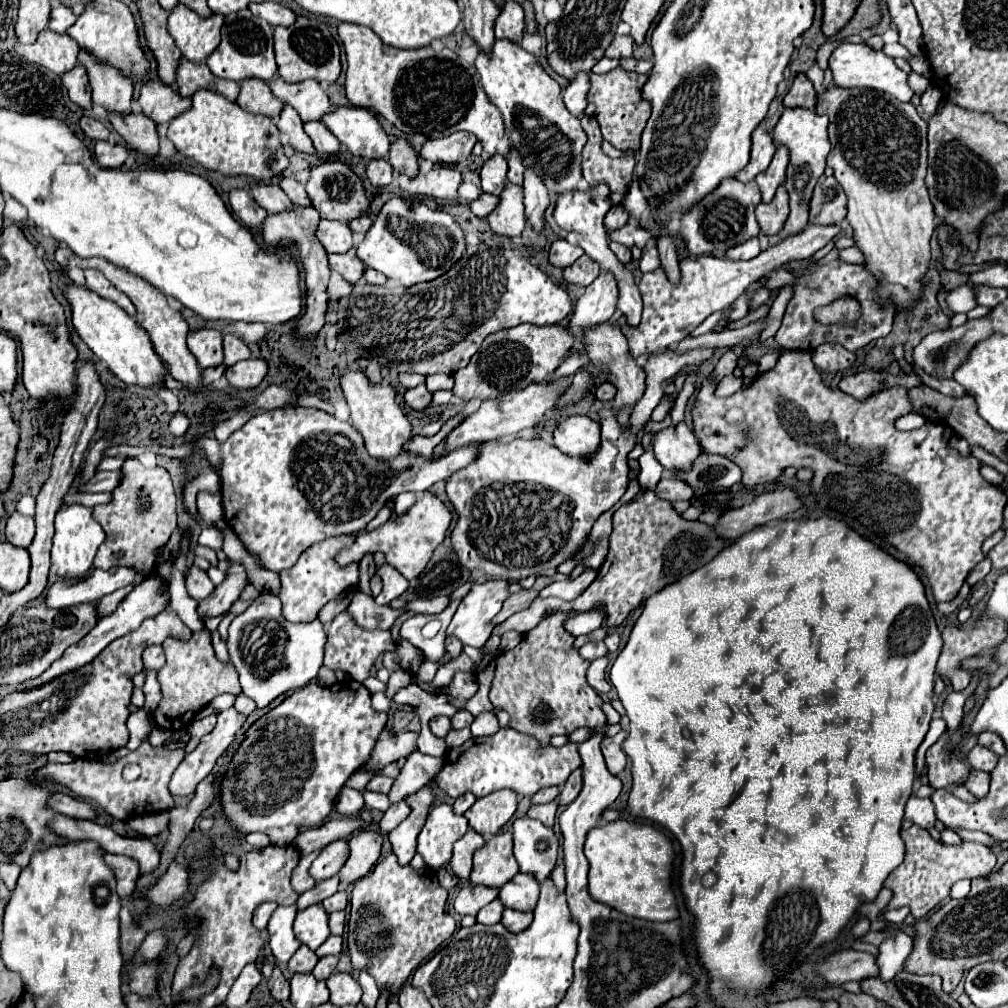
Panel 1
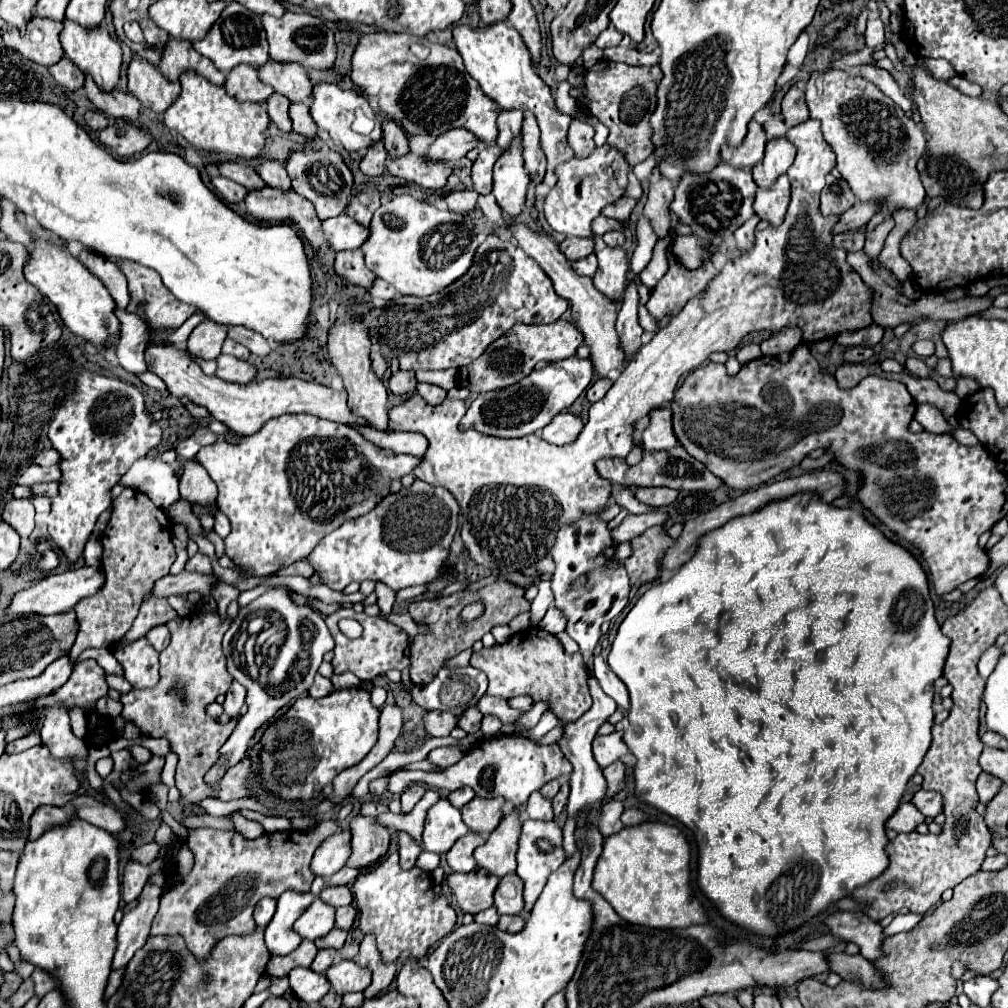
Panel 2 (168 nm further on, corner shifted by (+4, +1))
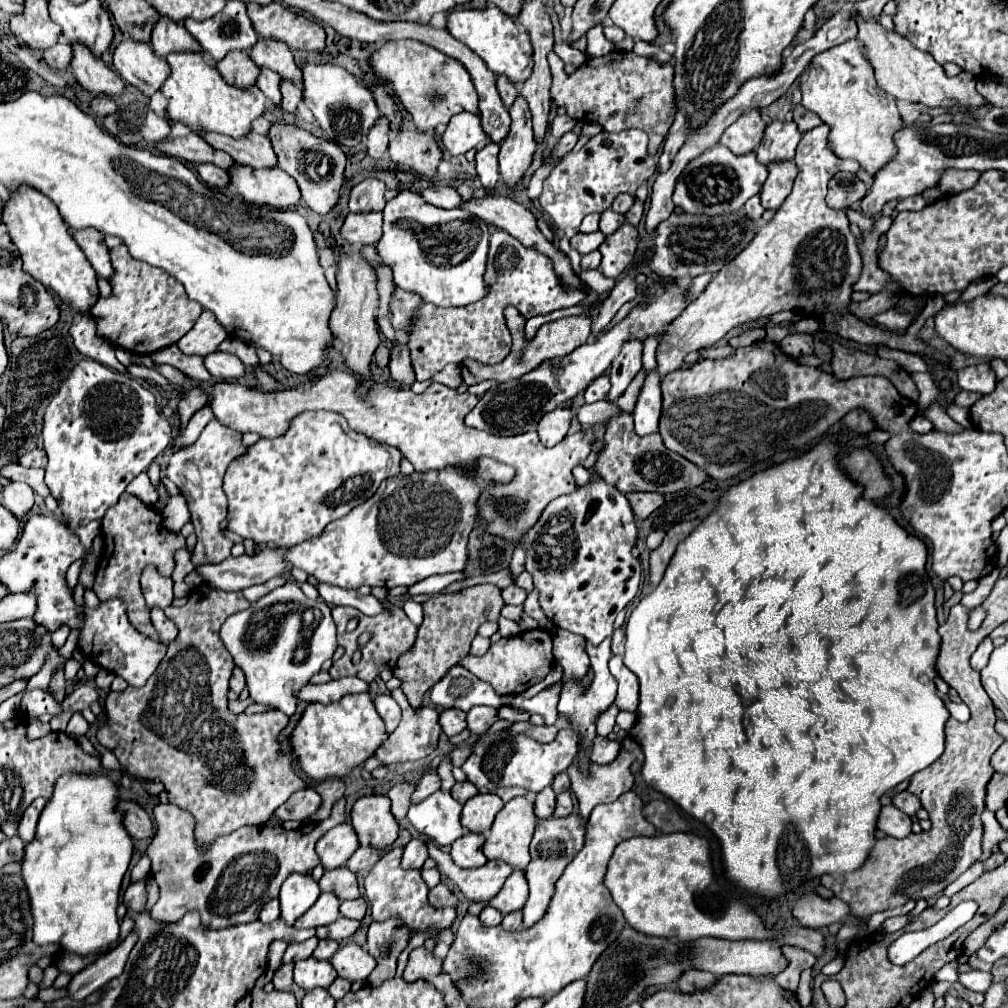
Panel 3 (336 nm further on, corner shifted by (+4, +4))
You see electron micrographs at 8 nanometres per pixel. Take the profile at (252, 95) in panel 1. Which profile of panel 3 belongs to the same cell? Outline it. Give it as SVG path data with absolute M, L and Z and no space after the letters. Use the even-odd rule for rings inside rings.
M232 51L222 61L218 61L216 69L220 71L222 79L228 85L234 85L240 89L254 87L258 75L260 75L260 69L252 63L252 59L246 51Z

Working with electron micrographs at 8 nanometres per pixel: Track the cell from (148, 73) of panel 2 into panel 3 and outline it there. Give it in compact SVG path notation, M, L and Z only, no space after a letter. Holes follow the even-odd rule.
M128 37L114 51L114 69L146 97L152 97L170 75L166 59L156 57L148 43L138 43Z

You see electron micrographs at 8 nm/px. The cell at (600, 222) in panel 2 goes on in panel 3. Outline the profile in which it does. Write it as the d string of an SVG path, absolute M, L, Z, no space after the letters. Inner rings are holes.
M592 213L592 215L586 215L582 225L580 225L580 231L582 233L594 233L598 231L598 223L600 223L600 215L598 213Z

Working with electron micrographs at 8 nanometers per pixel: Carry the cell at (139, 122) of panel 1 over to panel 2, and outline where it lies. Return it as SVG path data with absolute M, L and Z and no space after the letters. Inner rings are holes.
M86 74L86 82L84 82L84 90L88 100L102 110L106 116L112 118L128 118L128 120L138 120L138 110L140 110L140 102L136 96L128 94L128 92L120 92L118 88L114 88L112 92L104 92L100 90L92 76Z

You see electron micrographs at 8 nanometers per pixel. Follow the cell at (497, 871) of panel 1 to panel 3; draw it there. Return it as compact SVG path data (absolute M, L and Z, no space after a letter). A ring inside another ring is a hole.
M526 797L510 799L496 815L482 847L486 859L504 859L510 867L524 869L530 863L528 845L536 827L534 805Z

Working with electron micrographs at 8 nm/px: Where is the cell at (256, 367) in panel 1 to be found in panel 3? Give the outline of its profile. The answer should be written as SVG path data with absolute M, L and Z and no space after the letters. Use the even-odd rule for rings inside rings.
M214 351L206 357L204 365L212 373L212 377L218 381L234 381L244 375L244 363L240 363L236 355Z

